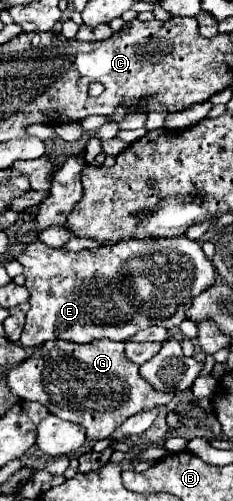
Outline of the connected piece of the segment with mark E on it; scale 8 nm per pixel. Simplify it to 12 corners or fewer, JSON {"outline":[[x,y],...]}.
{"outline":[[186,236],[24,244],[22,346],[180,326],[214,266]]}

